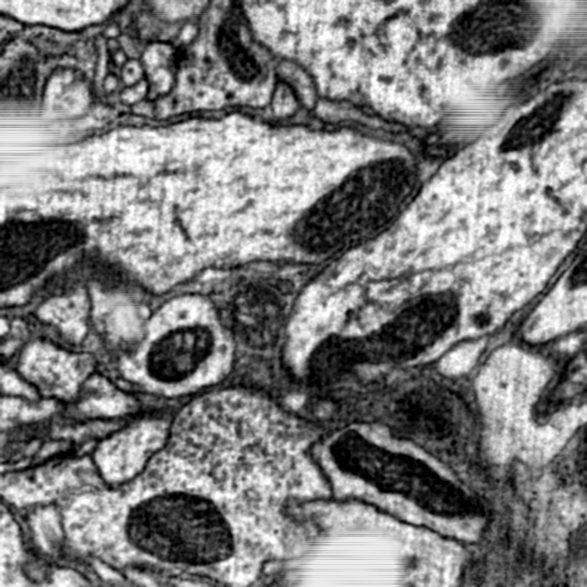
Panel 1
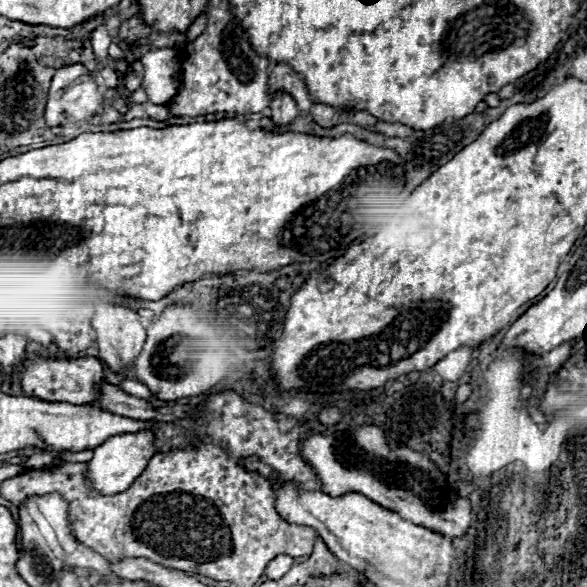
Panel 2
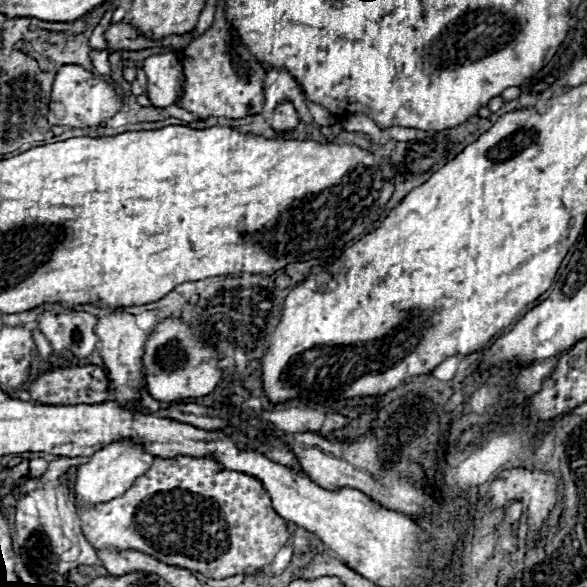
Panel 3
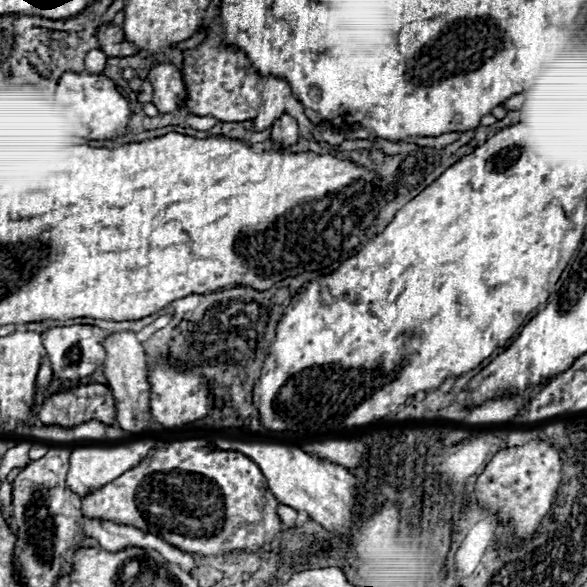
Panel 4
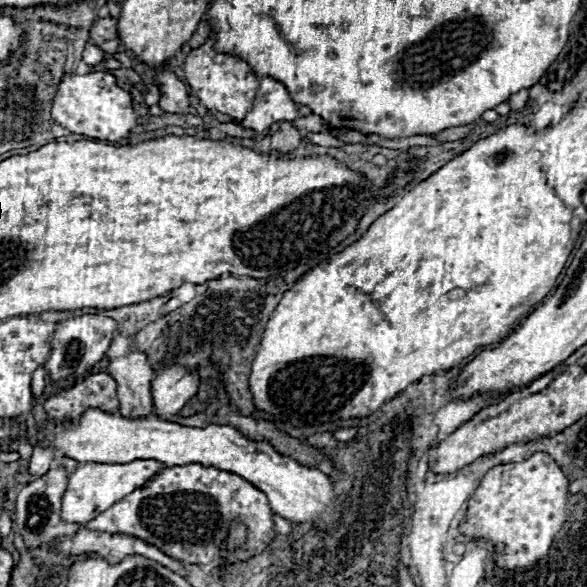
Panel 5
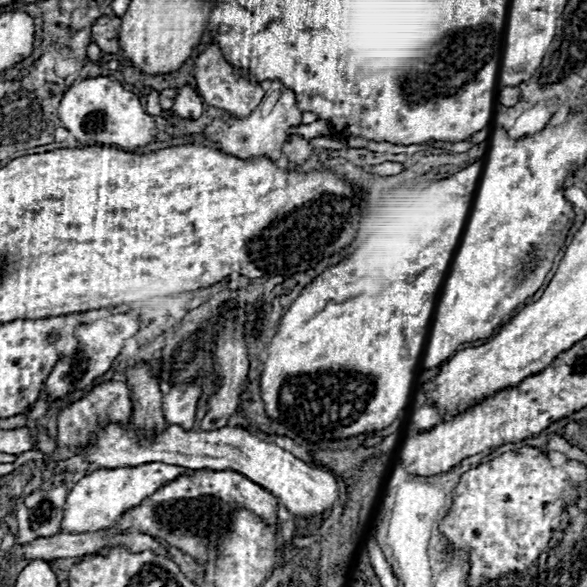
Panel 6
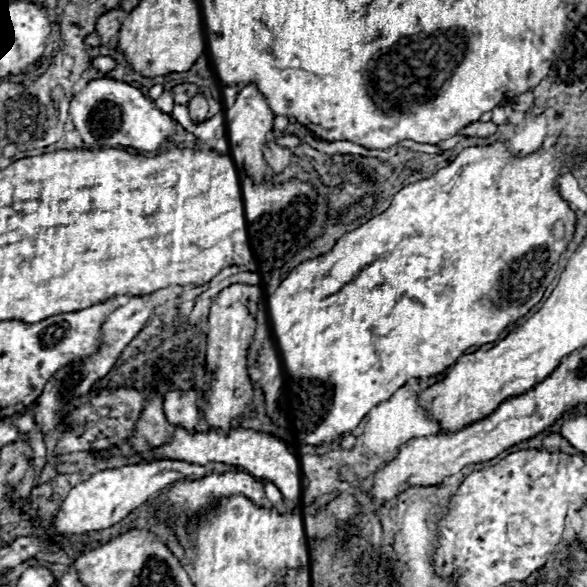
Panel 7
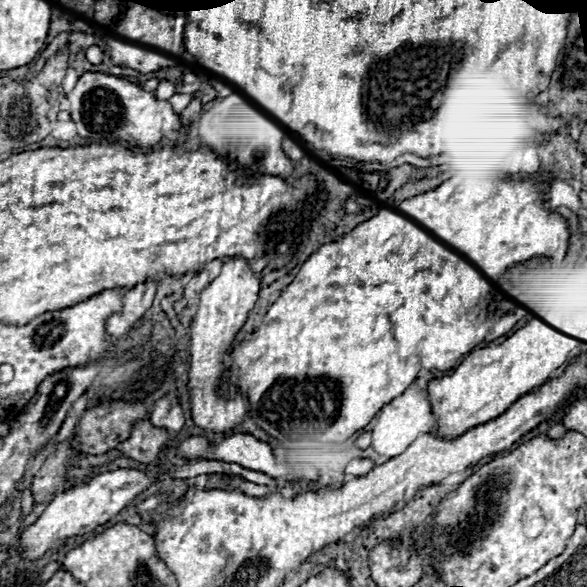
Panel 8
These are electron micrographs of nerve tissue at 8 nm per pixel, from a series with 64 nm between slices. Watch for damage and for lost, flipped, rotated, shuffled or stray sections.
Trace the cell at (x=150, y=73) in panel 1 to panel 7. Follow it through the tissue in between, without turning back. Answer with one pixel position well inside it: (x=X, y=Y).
(x=198, y=108)

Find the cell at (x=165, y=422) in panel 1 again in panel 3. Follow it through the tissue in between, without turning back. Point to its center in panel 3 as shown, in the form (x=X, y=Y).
(x=109, y=475)

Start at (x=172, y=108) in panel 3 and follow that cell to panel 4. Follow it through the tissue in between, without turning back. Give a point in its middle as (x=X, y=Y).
(x=201, y=124)

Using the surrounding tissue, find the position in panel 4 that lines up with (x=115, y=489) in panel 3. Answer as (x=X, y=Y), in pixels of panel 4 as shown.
(x=114, y=469)

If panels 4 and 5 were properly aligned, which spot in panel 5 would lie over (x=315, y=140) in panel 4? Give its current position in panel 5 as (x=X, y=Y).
(x=315, y=135)

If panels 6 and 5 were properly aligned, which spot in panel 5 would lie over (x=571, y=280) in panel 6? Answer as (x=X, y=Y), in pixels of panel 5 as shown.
(x=582, y=283)

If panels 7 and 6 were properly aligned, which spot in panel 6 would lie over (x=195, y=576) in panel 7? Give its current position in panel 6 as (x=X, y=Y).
(x=193, y=581)

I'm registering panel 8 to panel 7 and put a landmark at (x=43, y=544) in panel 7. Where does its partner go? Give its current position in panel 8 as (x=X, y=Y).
(x=33, y=545)

